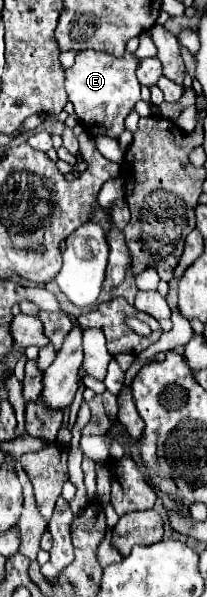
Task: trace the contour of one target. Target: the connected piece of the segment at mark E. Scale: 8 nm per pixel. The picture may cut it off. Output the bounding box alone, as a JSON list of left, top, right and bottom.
[65,37,139,139]

